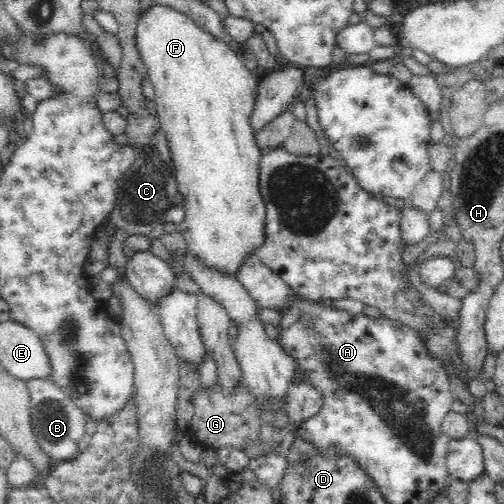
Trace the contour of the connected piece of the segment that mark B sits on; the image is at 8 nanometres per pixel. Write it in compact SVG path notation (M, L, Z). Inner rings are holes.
M34 378L25 381L28 389L33 436L42 451L54 462L71 460L80 451L78 443L85 434L86 416L81 408L49 379Z

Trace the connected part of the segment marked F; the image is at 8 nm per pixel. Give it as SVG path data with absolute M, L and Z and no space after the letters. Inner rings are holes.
M150 2L147 9L141 10L138 14L138 22L136 30L134 30L134 45L138 49L138 55L146 67L147 77L152 81L155 89L155 103L156 103L156 117L159 119L161 130L166 134L171 156L174 173L178 181L179 194L183 195L183 208L185 210L185 217L175 229L182 233L186 239L187 250L195 254L201 262L208 266L213 266L222 272L227 272L233 275L240 264L244 262L246 254L252 254L256 250L256 246L260 246L264 242L264 218L266 216L266 207L260 195L260 187L258 186L258 166L260 162L260 148L257 145L254 133L250 129L250 114L254 110L254 102L256 102L256 94L259 84L259 78L256 74L250 73L244 62L240 57L224 43L206 32L201 26L198 26L192 18L185 12L180 12L167 4L158 4L157 2Z

